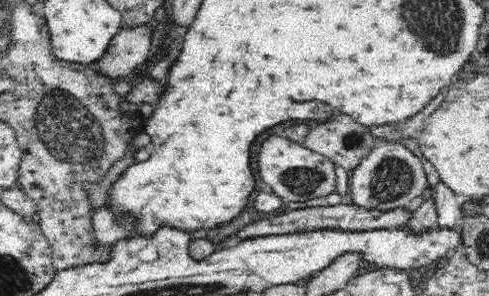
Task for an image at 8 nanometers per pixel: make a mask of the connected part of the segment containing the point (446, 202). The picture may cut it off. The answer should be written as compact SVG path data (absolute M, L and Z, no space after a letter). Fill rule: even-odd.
M441 180L431 189L435 196L434 202L438 213L437 226L460 230L457 219L464 215L460 196L451 191Z

